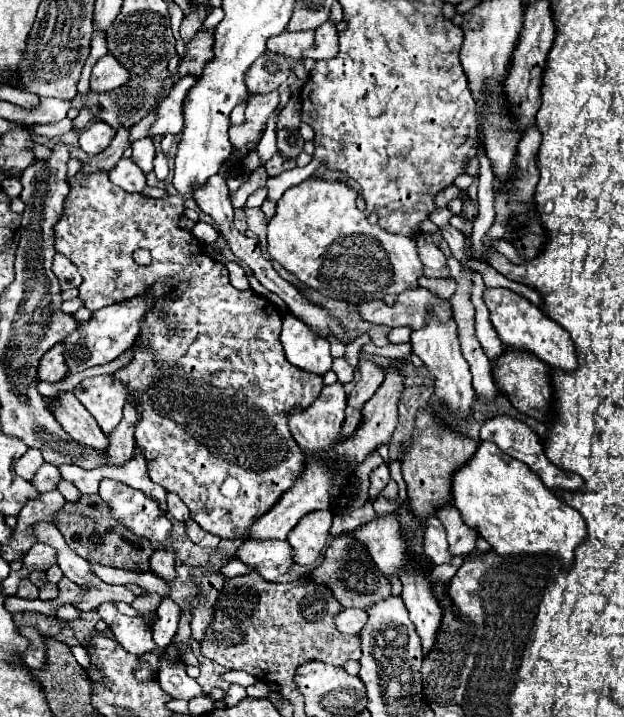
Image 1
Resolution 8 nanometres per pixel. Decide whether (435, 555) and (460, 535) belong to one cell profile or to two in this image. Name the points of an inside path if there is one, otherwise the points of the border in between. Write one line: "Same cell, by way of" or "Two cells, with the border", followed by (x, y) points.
Two cells, with the border (435, 515), (440, 519), (440, 522), (442, 522), (444, 528), (446, 529), (449, 551), (452, 557)

